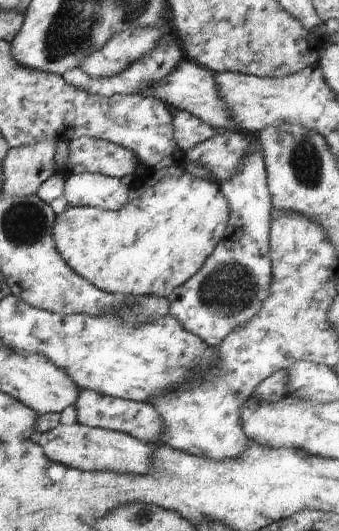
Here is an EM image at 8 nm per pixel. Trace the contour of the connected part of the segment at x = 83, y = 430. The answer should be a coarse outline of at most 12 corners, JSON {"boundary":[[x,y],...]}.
{"boundary":[[80,423],[35,433],[53,463],[139,473],[157,446]]}

